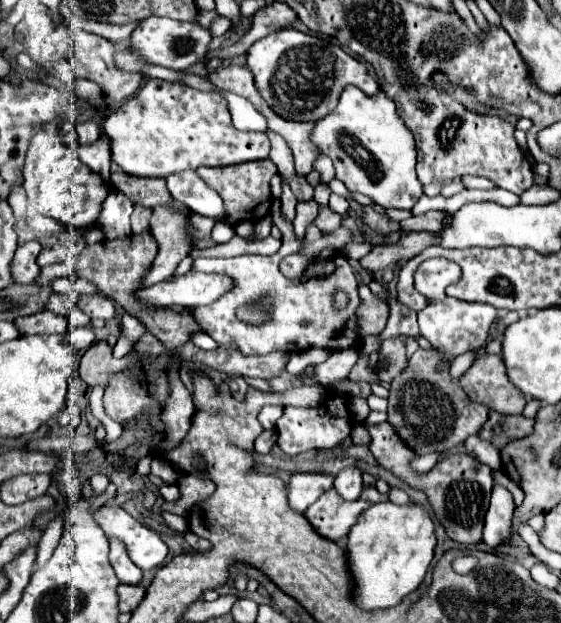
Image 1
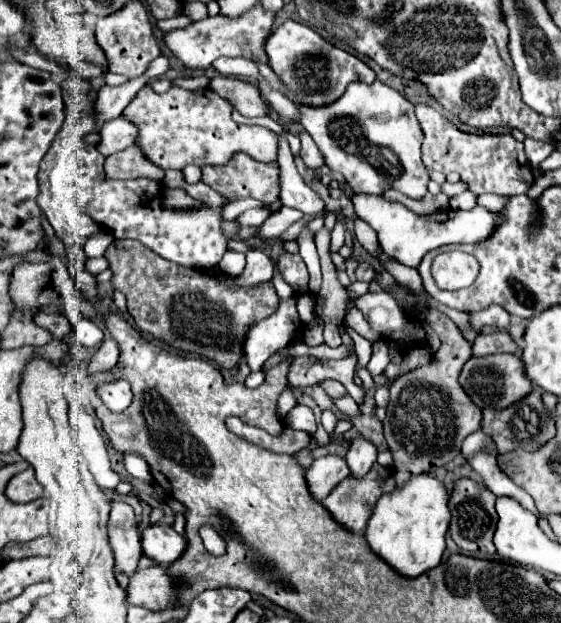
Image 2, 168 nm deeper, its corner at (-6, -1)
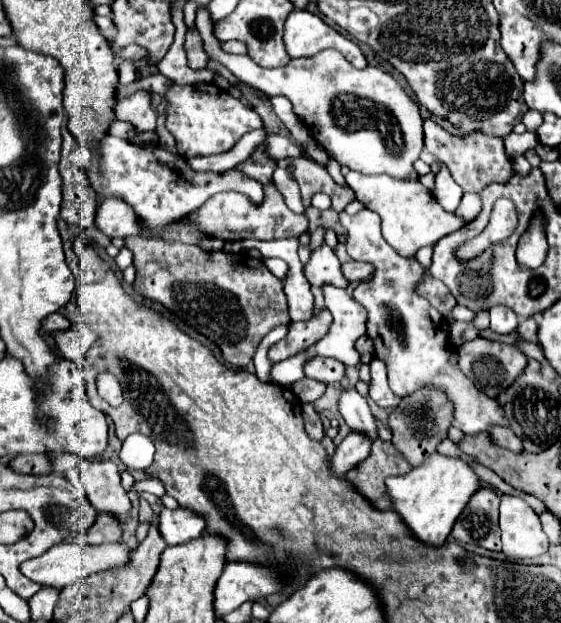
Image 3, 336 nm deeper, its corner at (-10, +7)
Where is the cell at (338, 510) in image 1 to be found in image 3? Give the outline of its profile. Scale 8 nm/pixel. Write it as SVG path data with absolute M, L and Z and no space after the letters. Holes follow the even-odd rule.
M376 440L372 444L370 456L354 468L346 480L354 486L358 494L362 494L376 510L390 510L388 498L384 498L384 480L388 476L400 476L410 470L408 462L394 450L390 442Z

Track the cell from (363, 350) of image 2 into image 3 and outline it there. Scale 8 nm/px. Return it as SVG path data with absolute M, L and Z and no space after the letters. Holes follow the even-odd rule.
M326 244L316 248L310 256L310 262L304 266L304 274L312 286L334 284L338 288L348 288L350 280L342 274L342 264L336 258L334 250Z

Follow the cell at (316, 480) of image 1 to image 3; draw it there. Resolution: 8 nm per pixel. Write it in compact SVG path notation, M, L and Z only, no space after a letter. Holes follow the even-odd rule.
M348 434L340 442L340 446L336 446L334 456L330 458L330 472L336 474L336 478L346 476L370 454L370 446L372 442L368 442L368 438L360 438L358 434Z

